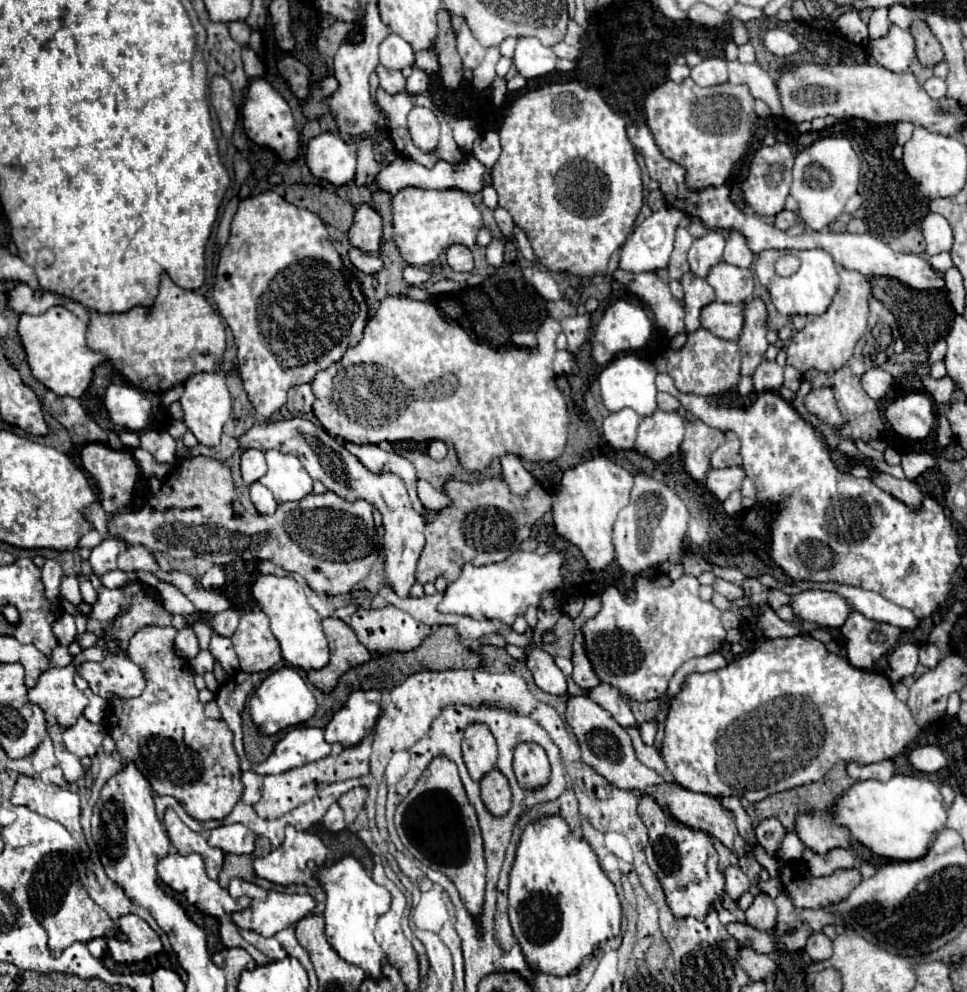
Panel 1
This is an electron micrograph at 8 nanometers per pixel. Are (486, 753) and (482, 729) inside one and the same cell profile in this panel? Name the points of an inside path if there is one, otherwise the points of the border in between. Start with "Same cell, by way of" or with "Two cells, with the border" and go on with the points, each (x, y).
Same cell, by way of (486, 741)

